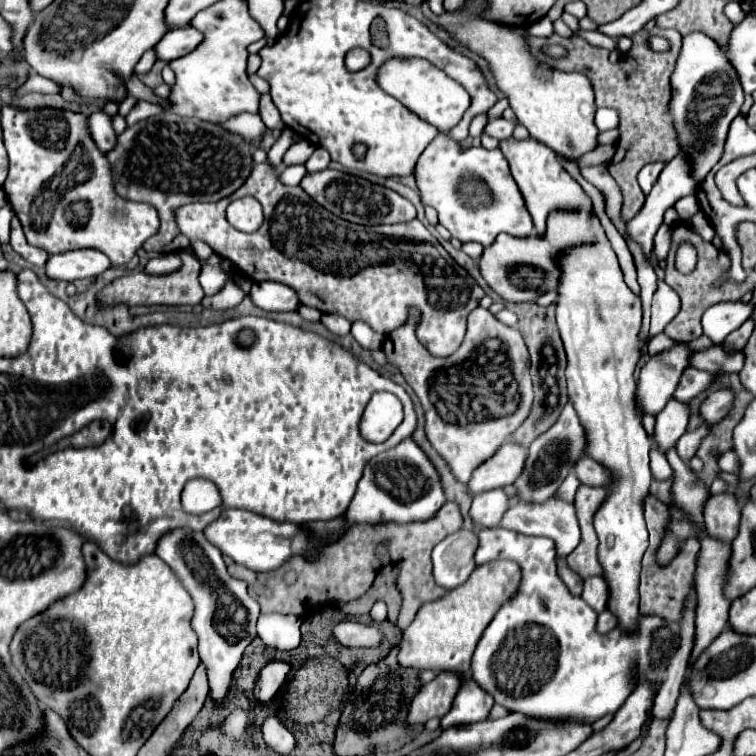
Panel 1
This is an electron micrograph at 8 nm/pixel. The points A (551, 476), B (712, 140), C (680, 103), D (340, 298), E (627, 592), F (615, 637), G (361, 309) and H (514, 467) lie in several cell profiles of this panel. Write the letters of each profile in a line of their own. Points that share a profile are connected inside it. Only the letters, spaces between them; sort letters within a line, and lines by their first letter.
A
B C
D G
E
F
H

